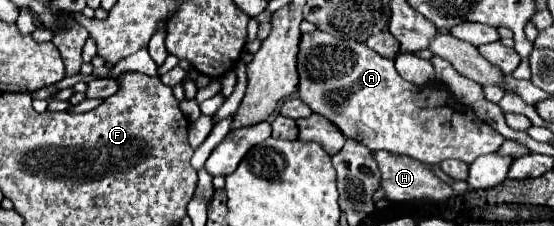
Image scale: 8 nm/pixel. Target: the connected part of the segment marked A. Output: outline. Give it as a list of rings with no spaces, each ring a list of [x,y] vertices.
[[[315,30],[311,34],[303,34],[299,42],[297,54],[297,72],[299,72],[299,96],[305,104],[311,106],[313,112],[329,118],[337,128],[347,136],[355,138],[371,152],[389,150],[397,154],[407,154],[417,160],[425,160],[429,164],[441,164],[445,158],[459,158],[471,164],[481,154],[495,152],[503,144],[503,136],[495,132],[487,122],[479,120],[467,106],[451,100],[449,92],[439,86],[415,86],[403,80],[393,66],[393,58],[381,58],[375,50],[359,44],[355,40],[341,40],[327,32]]]

